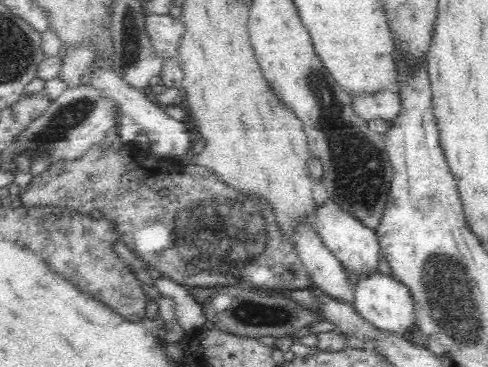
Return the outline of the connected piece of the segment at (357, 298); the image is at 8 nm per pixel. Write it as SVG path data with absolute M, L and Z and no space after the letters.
M376 269L371 273L364 273L354 278L353 291L355 309L365 320L368 320L368 323L400 337L409 336L406 332L415 322L413 298L402 281L398 281L394 275L384 275Z

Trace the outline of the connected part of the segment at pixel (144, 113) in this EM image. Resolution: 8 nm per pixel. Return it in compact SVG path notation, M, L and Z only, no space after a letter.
M102 67L90 76L91 88L96 88L108 96L110 100L118 105L118 125L119 128L115 136L127 143L129 141L139 141L141 139L149 142L150 153L161 157L173 156L177 160L184 156L192 155L192 145L195 131L186 124L184 120L175 120L165 113L164 107L153 104L146 95L137 88L132 88L128 83L120 79L112 69Z

